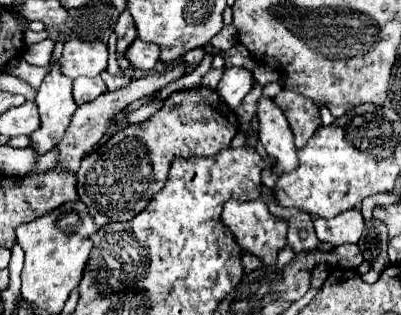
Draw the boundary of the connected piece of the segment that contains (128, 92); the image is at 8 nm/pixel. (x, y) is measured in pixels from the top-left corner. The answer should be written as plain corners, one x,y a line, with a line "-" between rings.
182,62
182,64
176,64
176,66
170,66
170,68
166,70
166,74
134,80
134,82
130,82
128,86
124,86
124,88
120,88
120,90
104,92
104,96
98,96
96,100
78,106
78,110
76,110
76,114
72,116
72,122
70,122
70,126
68,126
68,130
66,130
66,134
64,134
64,138
62,138
60,144
56,146
56,148
58,148
58,164
56,164
56,166
62,168
62,170
66,170
66,172
76,174
78,168
80,168
80,160
102,140
102,136
106,134
104,130
108,128
108,120
110,120
116,112
120,112
122,108
126,108
130,102
136,102
136,100
140,100
142,96
152,94
154,90
160,90
160,88
168,86
170,82
178,80
180,76
184,76
184,68
186,68
184,62

